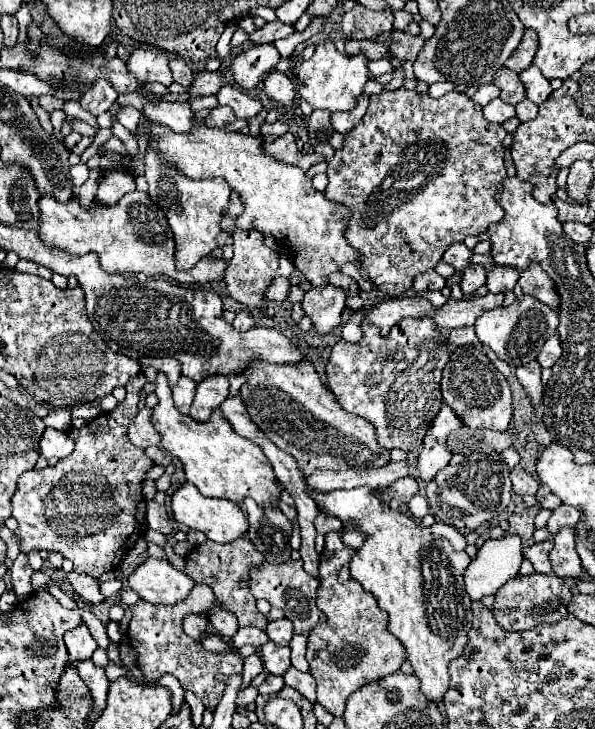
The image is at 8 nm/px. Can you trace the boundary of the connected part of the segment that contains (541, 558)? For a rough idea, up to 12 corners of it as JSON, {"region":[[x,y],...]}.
{"region":[[539,542],[523,550],[535,572],[549,574],[551,542]]}

